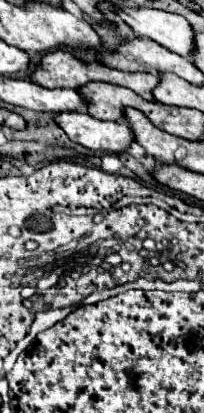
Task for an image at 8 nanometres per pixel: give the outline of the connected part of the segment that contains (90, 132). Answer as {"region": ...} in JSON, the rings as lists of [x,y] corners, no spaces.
{"region":[[[60,113],[56,123],[66,135],[92,151],[124,153],[134,141],[134,133],[128,123],[92,119],[88,113]]]}

